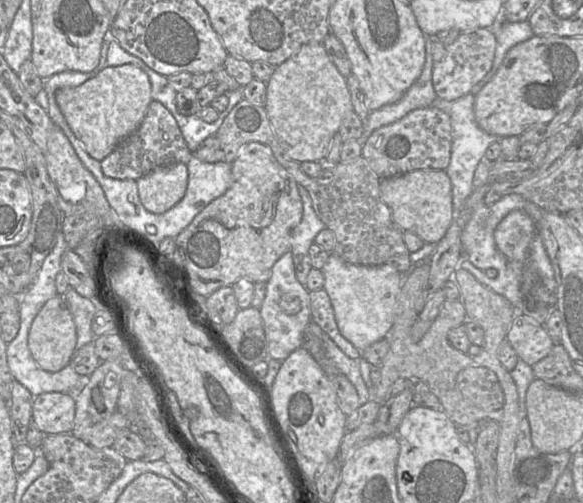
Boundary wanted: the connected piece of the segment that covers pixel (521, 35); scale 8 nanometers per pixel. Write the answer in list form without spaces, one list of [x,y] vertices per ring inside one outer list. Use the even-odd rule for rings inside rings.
[[[502,16],[496,22],[496,26],[491,29],[496,37],[496,50],[491,70],[476,84],[471,93],[475,96],[493,78],[498,68],[502,64],[506,53],[518,43],[527,41],[534,36],[528,21],[509,22]]]

